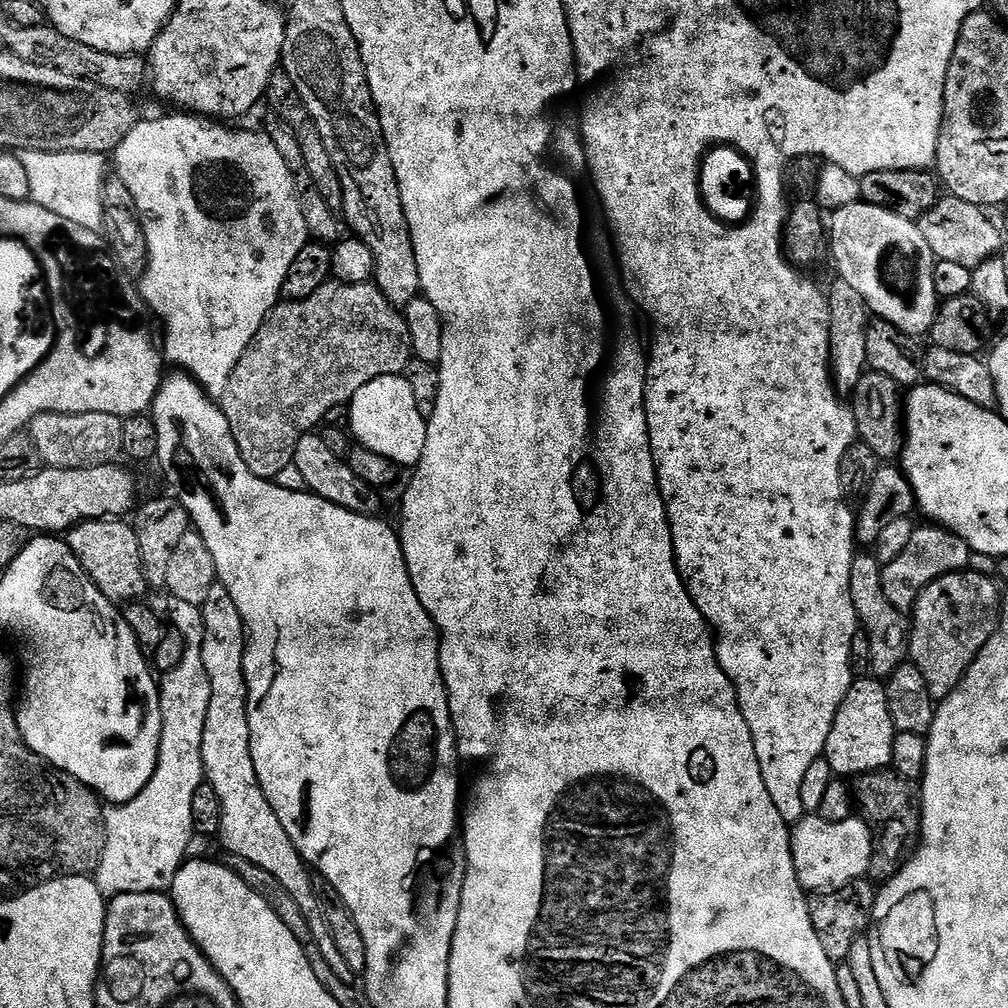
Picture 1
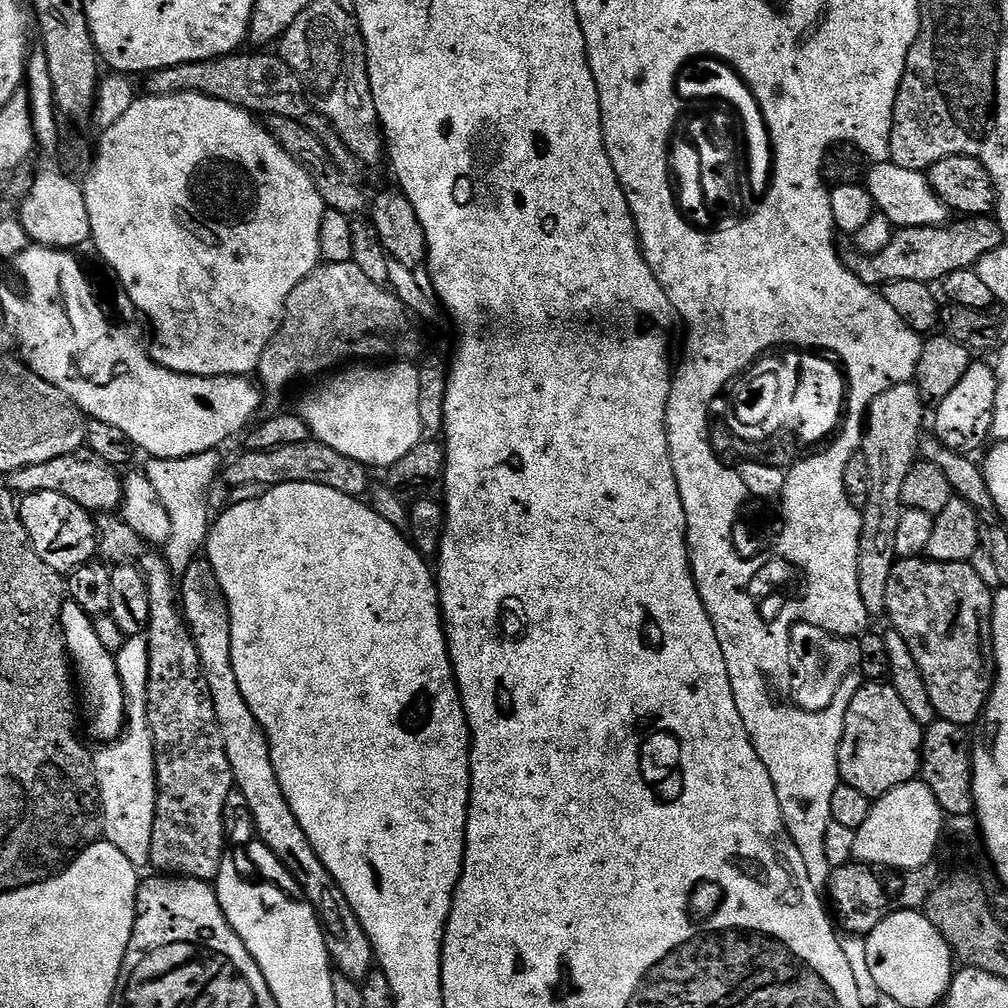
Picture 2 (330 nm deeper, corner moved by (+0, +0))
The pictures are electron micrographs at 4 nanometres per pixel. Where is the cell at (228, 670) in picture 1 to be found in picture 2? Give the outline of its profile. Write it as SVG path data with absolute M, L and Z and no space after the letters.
M196 559L179 577L178 600L182 605L184 623L192 633L198 650L200 671L206 678L210 698L214 702L214 714L222 734L226 758L230 762L234 788L244 795L250 805L259 843L271 850L278 862L282 862L282 866L286 866L288 873L300 883L303 899L320 919L328 959L332 961L335 971L362 982L374 968L372 943L362 930L362 922L358 922L354 910L350 910L346 894L342 894L338 882L330 878L326 866L322 866L318 854L314 854L314 846L310 846L306 830L298 826L298 818L294 818L294 810L290 810L290 802L286 802L286 794L282 794L282 786L278 786L278 774L274 774L274 762L268 749L268 735L264 733L258 718L254 718L250 706L246 706L242 690L238 690L238 677L234 675L232 661L232 619L228 600L208 559Z

